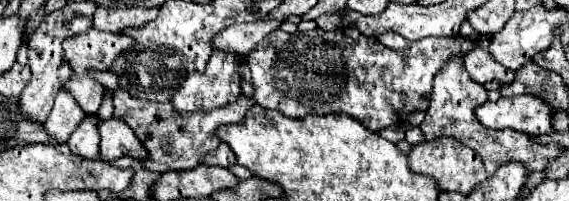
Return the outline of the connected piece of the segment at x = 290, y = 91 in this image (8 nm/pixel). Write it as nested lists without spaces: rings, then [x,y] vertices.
[[[314,28],[314,30],[308,30],[308,32],[294,32],[294,34],[286,34],[286,32],[282,32],[282,30],[274,30],[274,32],[270,32],[270,34],[246,56],[246,64],[248,64],[250,70],[252,70],[252,86],[254,86],[254,96],[252,96],[252,98],[254,98],[254,102],[256,102],[258,106],[262,106],[262,108],[266,108],[266,110],[278,110],[278,112],[282,112],[282,114],[288,116],[288,118],[304,118],[304,116],[308,116],[308,114],[344,112],[344,114],[350,114],[352,118],[356,118],[358,122],[362,122],[364,128],[372,130],[372,132],[378,132],[378,130],[382,130],[382,128],[386,128],[386,126],[406,122],[408,116],[410,116],[410,112],[414,112],[414,110],[426,112],[428,102],[430,102],[430,92],[432,92],[432,80],[434,80],[434,76],[442,70],[442,66],[444,66],[450,58],[454,58],[454,56],[458,56],[458,54],[466,54],[466,52],[470,52],[470,50],[474,50],[474,48],[478,48],[478,44],[476,44],[474,40],[466,38],[466,36],[460,36],[460,34],[450,36],[450,38],[422,38],[422,40],[416,40],[416,42],[408,42],[408,46],[402,48],[402,50],[390,50],[390,48],[382,46],[382,44],[378,42],[378,38],[374,38],[374,36],[364,36],[364,34],[358,32],[356,28],[336,28],[336,30],[332,30],[332,32],[324,32],[324,30],[320,30],[320,28]]]

